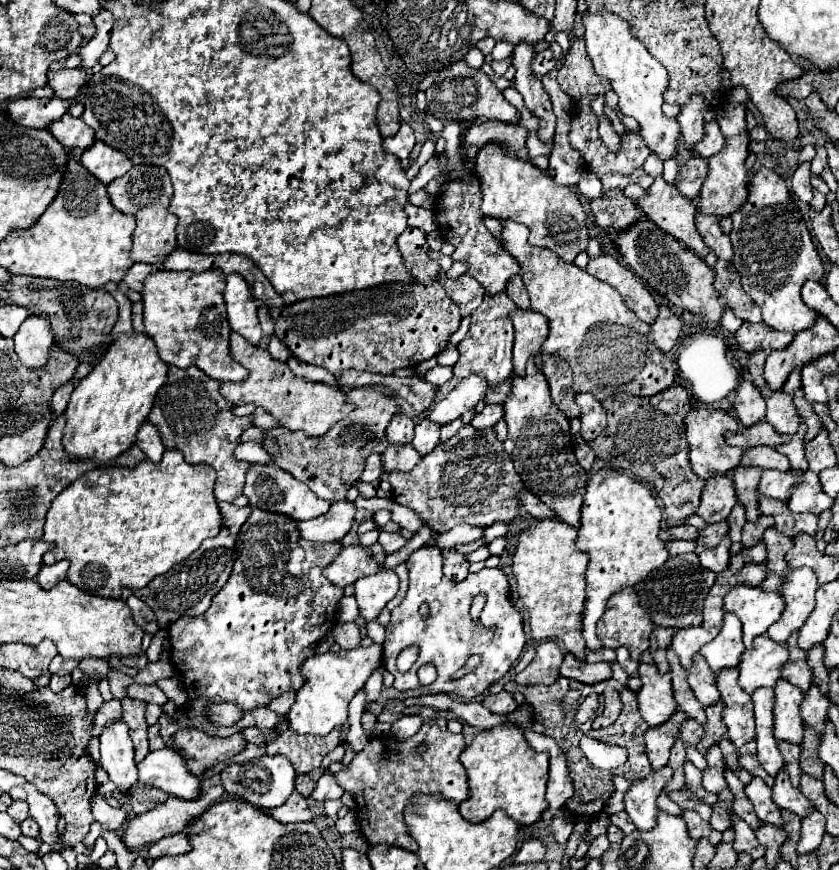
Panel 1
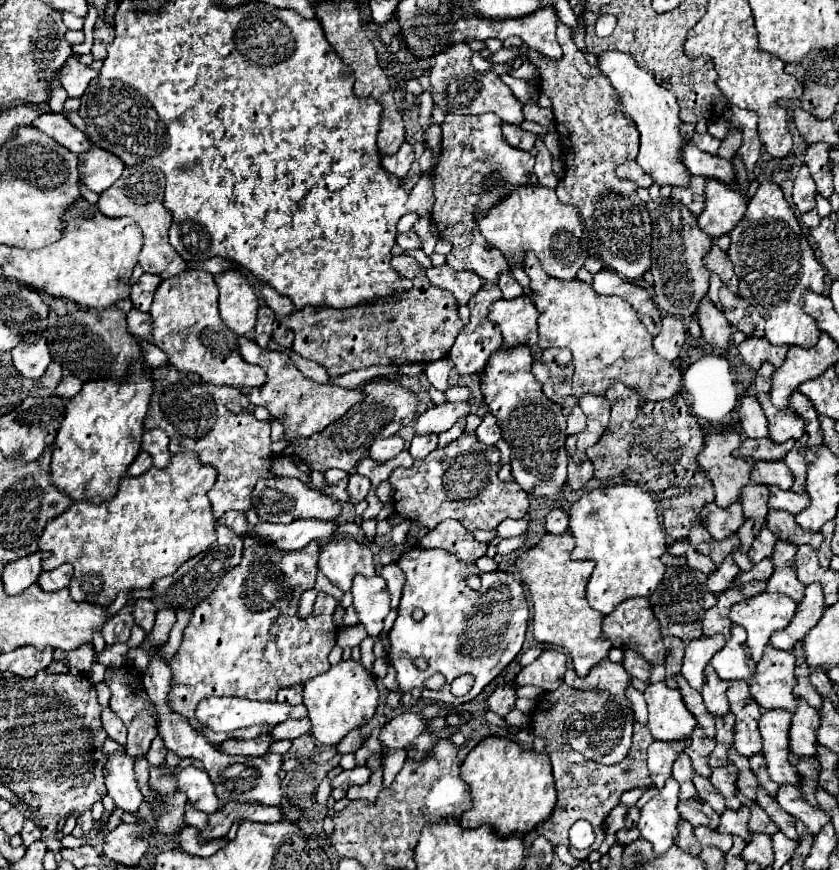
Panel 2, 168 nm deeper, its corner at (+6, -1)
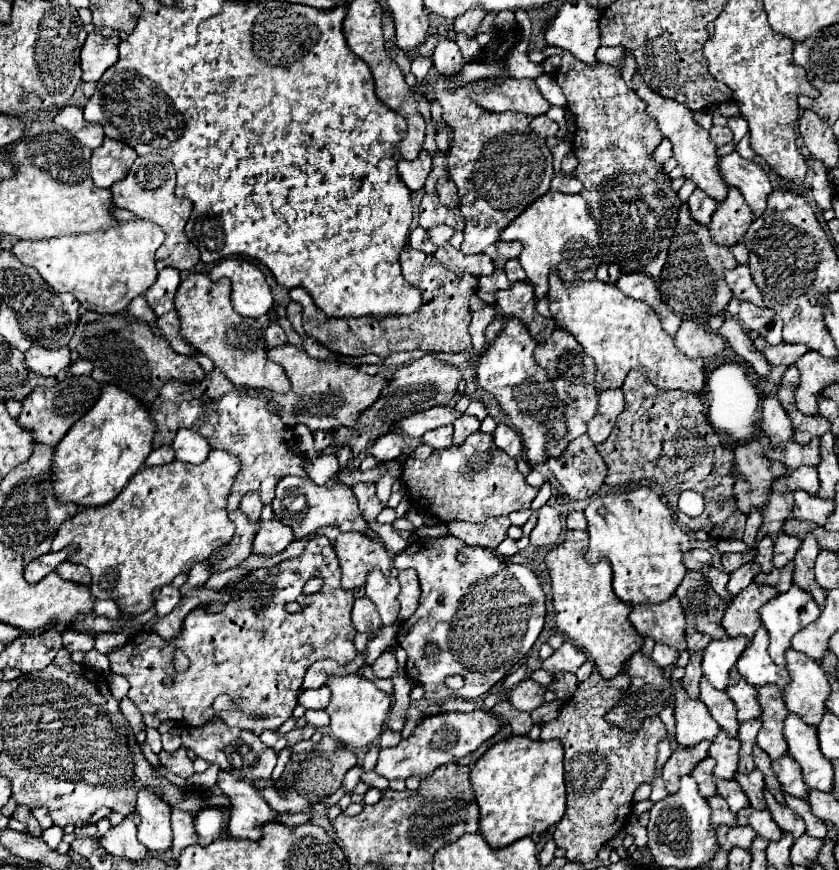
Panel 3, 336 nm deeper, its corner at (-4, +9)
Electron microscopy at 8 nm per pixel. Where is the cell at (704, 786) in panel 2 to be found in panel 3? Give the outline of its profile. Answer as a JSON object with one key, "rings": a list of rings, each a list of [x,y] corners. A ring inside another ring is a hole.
{"rings":[[[716,780],[716,790],[718,790],[718,794],[728,802],[728,806],[730,806],[730,810],[732,810],[734,814],[736,814],[740,808],[750,806],[748,798],[744,796],[744,792],[742,792],[742,788],[738,786],[736,780],[728,780],[728,782]]]}

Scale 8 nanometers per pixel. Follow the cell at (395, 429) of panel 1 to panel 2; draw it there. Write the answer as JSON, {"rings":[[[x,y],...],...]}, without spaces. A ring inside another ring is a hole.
{"rings":[[[390,436],[386,440],[376,440],[370,446],[370,458],[376,462],[386,462],[404,450],[404,440],[400,436]]]}

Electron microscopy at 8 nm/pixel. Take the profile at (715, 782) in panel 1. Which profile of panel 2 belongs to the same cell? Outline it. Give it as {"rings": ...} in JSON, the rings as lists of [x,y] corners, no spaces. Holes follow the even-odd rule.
{"rings":[[[728,764],[724,768],[714,768],[710,776],[710,782],[726,798],[726,806],[730,810],[738,810],[742,806],[740,800],[736,798],[736,780],[738,780],[738,768],[734,764]]]}

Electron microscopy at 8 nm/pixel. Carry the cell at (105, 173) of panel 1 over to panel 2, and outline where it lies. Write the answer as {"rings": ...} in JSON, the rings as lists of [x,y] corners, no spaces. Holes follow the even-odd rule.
{"rings":[[[92,146],[88,152],[78,156],[78,170],[80,170],[80,180],[82,184],[96,192],[102,194],[106,188],[110,188],[122,174],[124,164],[118,156]]]}

